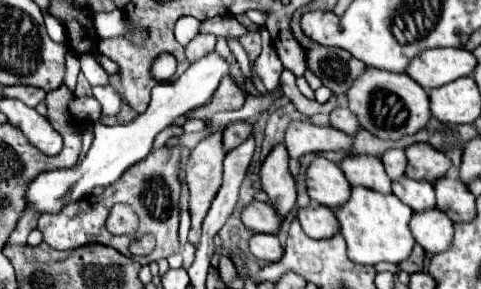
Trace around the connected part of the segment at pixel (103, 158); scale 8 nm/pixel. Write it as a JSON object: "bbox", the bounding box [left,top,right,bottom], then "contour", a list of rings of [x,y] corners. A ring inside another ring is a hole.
{"bbox":[24,52,230,214],"contour":[[[210,52],[204,58],[190,64],[190,68],[174,82],[156,84],[152,88],[152,100],[148,104],[148,110],[142,112],[138,118],[134,118],[128,124],[122,126],[106,126],[102,122],[94,124],[94,140],[82,162],[70,166],[70,168],[54,168],[48,172],[38,174],[24,192],[26,210],[32,210],[36,214],[58,214],[66,204],[82,200],[84,196],[92,194],[96,186],[110,186],[114,184],[128,168],[144,160],[150,150],[152,142],[158,132],[174,124],[178,116],[188,114],[194,108],[204,106],[212,94],[216,92],[220,80],[230,74],[230,62],[222,58],[218,52]]]}

